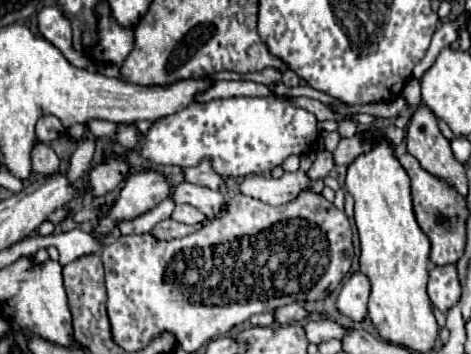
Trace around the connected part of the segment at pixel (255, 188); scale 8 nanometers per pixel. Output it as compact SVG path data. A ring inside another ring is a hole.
M314 152L304 154L300 160L300 170L294 174L284 174L282 178L264 178L264 176L248 176L240 184L240 192L252 198L258 198L266 204L288 204L292 202L302 190L310 190L314 194L320 194L324 188L322 180L312 180L308 176L310 162L314 158Z

